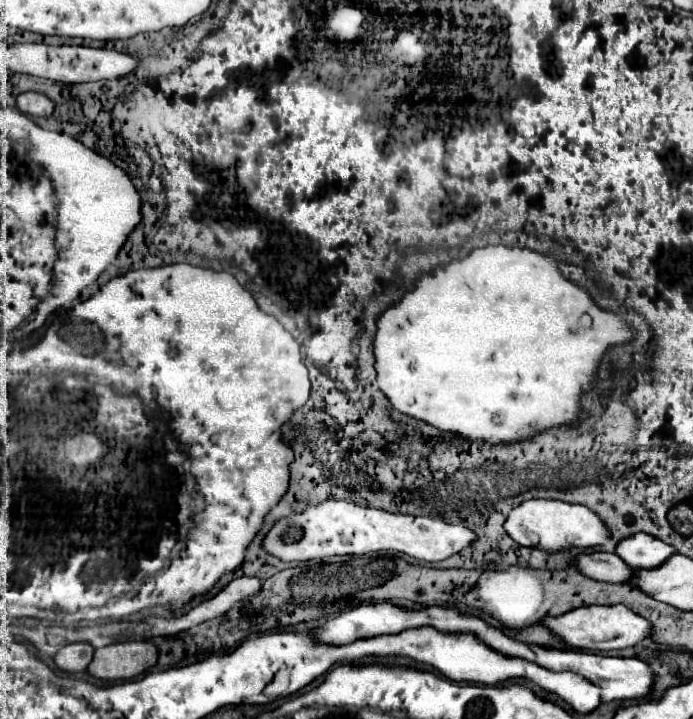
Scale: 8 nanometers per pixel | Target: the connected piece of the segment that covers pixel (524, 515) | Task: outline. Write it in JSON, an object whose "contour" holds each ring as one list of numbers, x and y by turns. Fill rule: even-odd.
{"contour":[[526,500,514,508,506,520,506,532,514,542,526,548,538,548,546,554,554,554,570,548,594,548,610,540,610,530,596,512,582,504,568,504,562,500]]}

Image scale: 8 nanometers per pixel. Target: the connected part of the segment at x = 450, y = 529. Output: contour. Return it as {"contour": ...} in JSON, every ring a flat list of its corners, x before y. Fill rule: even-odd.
{"contour":[[326,500,302,514,292,514,276,522,276,526,264,538,264,548,284,562,306,562,314,558,342,556,342,554,370,554,370,552,400,552,424,562,446,560,464,548,472,546,478,536,466,526,446,524,442,520,432,520,426,516,392,514,378,508,364,508,344,500],[294,528,302,530,302,536,288,540,286,534]]}

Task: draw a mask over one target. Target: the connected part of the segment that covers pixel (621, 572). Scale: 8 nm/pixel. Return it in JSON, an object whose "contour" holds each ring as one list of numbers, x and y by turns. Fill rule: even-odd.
{"contour":[[610,552,582,554,576,560,576,568,580,574,600,582,628,584,634,578,634,568,630,568,618,554,610,554]]}

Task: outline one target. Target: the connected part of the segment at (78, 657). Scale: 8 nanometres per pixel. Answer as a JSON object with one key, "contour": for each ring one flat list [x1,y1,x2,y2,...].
{"contour":[[76,642,76,644,68,644,64,646,56,656,54,656,54,662,60,670,64,672,84,672,86,666,90,664,94,656,94,648,90,644,82,644,82,642]]}

